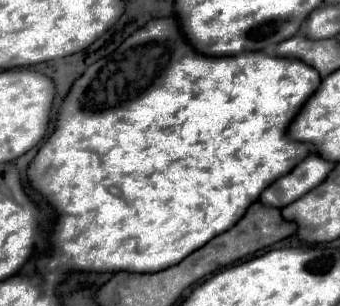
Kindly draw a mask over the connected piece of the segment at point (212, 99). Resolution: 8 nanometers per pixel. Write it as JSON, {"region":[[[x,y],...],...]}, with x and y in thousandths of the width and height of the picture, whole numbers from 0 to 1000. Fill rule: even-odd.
{"region":[[[450,62],[426,88],[403,95],[385,121],[374,121],[338,173],[326,173],[309,193],[279,199],[250,225],[238,252],[226,252],[197,304],[197,317],[179,330],[168,356],[168,395],[162,373],[162,422],[115,484],[115,500],[85,539],[79,578],[85,598],[156,670],[168,690],[168,729],[150,775],[144,820],[115,840],[109,886],[126,892],[138,925],[179,925],[191,918],[215,886],[232,892],[462,892],[479,886],[532,846],[544,846],[556,827],[597,807],[609,788],[638,775],[644,761],[679,748],[726,690],[738,663],[750,663],[779,611],[791,611],[809,585],[844,572],[879,526],[891,526],[903,507],[915,507],[915,480],[897,467],[856,461],[844,448],[844,415],[856,389],[879,369],[891,337],[926,304],[938,284],[944,252],[921,219],[903,219],[897,206],[874,193],[844,186],[797,186],[779,173],[709,173],[691,186],[597,186],[579,180],[562,147],[538,127],[526,101],[521,62]]]}

